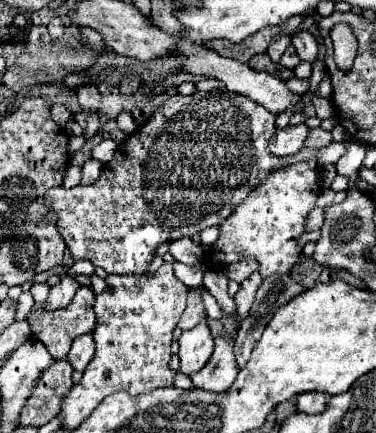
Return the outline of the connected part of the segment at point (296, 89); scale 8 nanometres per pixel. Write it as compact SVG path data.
M295 77L290 78L286 82L286 86L294 93L304 95L309 92L310 83L308 79L301 80Z

